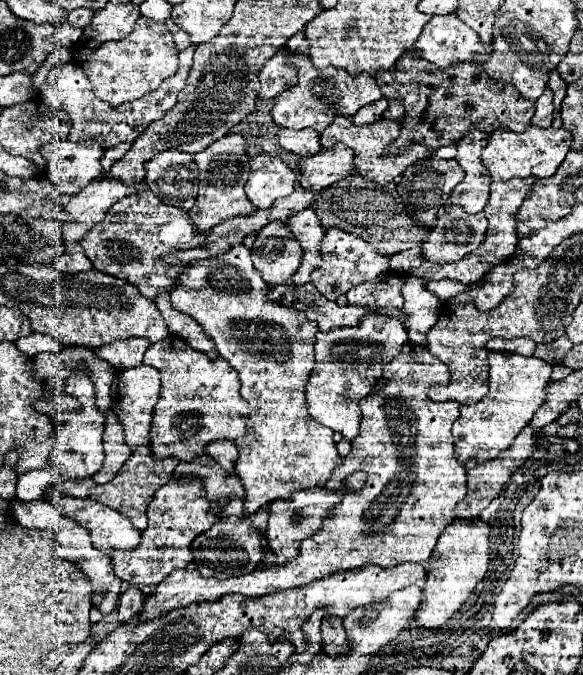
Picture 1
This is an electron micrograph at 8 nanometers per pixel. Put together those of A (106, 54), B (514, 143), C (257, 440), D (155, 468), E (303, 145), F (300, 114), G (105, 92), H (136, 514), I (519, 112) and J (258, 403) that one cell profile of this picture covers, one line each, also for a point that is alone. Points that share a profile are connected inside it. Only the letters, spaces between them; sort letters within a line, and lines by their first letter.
A G
B
C J
D H
E
F
I

